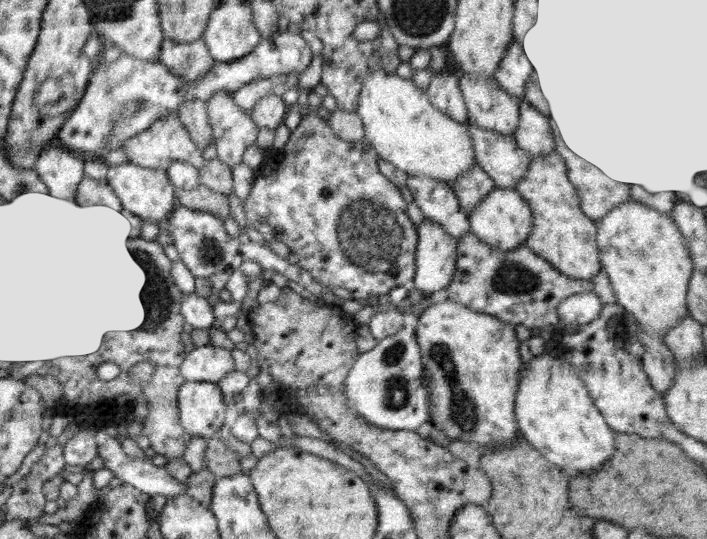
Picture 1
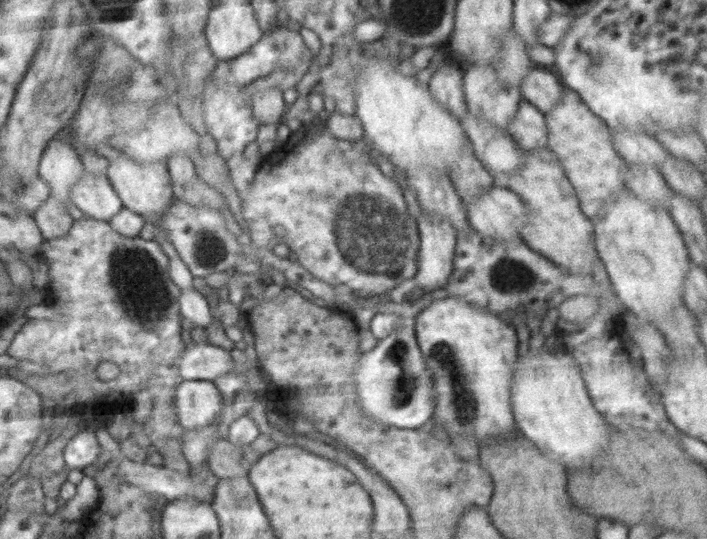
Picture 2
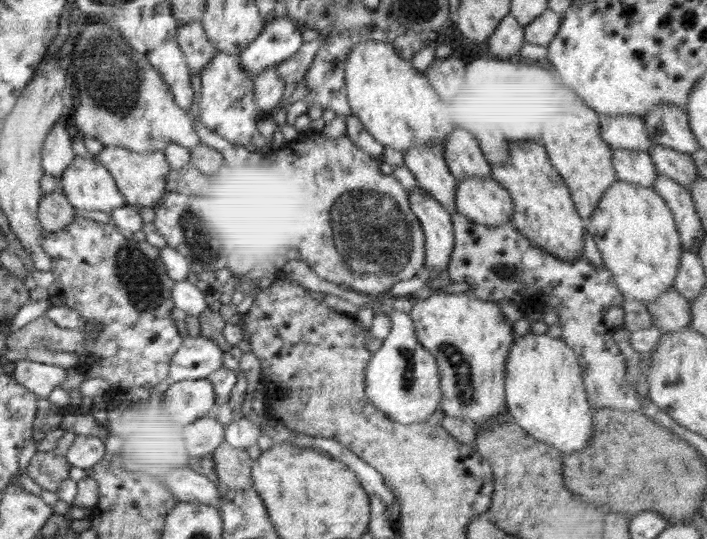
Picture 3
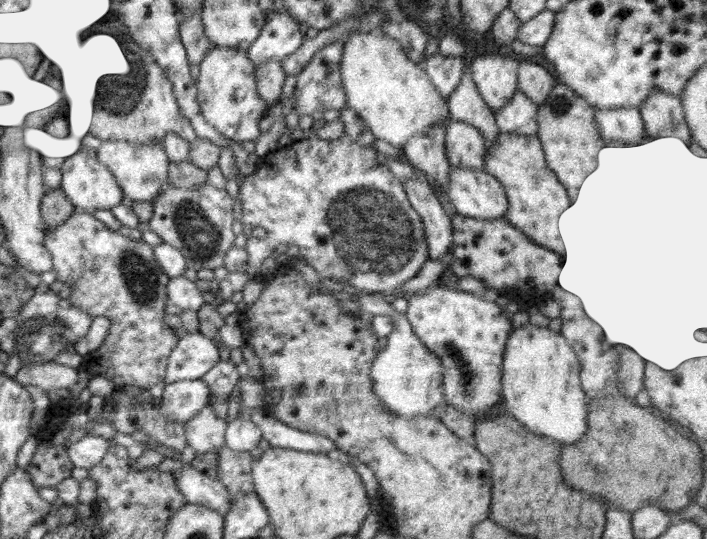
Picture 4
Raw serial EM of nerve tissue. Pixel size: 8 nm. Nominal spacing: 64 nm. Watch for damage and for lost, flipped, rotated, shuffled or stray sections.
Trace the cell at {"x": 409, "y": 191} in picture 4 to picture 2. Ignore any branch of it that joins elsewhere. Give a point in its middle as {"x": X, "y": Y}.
{"x": 438, "y": 239}

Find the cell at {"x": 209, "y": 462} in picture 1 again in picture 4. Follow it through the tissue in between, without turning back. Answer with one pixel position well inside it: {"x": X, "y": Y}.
{"x": 235, "y": 468}

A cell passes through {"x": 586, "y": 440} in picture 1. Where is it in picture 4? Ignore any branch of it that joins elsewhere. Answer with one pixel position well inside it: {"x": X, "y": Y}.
{"x": 541, "y": 376}

